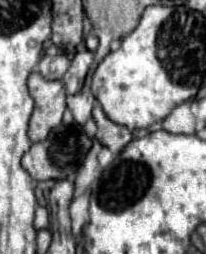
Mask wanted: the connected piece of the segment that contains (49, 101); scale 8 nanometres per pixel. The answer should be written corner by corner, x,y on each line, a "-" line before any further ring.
33,71
27,79
27,87
35,99
35,111
29,121
29,139
43,141
49,131
61,123
65,111
65,85
63,81
43,79

